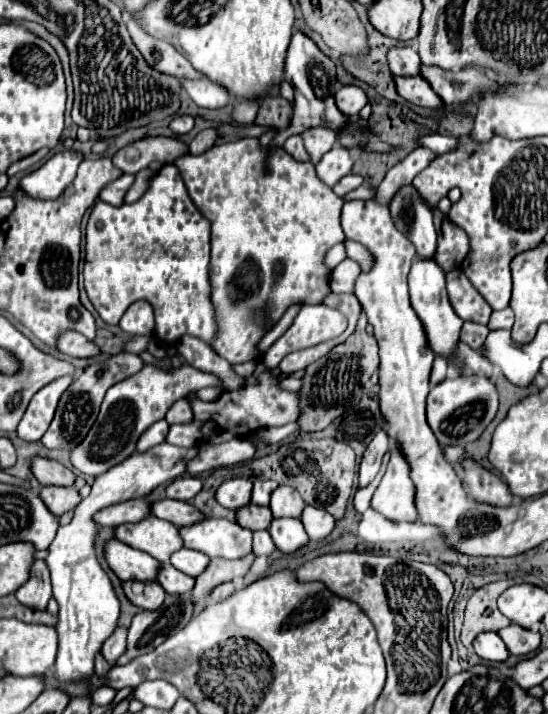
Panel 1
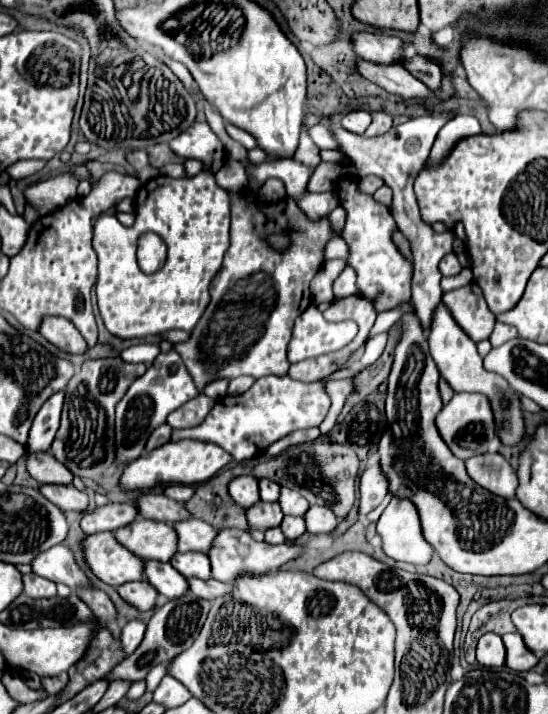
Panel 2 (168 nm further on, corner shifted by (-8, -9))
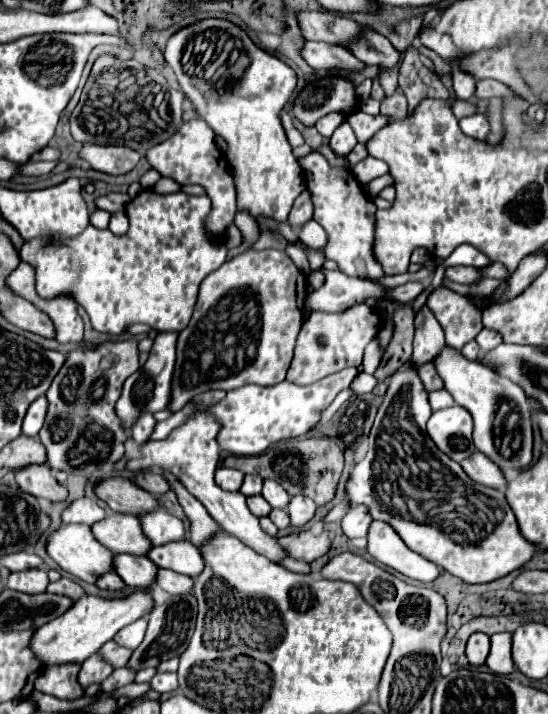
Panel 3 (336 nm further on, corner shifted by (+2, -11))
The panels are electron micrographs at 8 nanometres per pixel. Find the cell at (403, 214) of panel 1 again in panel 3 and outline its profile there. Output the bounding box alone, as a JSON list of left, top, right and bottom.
[446,266,482,284]

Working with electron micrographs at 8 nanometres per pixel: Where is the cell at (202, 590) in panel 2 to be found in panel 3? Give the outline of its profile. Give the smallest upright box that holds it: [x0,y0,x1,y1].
[156,568,194,594]

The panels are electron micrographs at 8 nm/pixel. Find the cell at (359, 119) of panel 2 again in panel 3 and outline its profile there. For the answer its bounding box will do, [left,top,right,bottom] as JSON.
[328,122,358,158]

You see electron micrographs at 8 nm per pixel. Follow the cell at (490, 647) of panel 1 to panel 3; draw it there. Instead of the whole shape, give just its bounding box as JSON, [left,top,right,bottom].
[466,632,490,666]

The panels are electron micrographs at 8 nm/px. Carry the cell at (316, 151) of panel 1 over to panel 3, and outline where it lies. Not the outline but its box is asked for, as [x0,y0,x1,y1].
[288,190,312,230]

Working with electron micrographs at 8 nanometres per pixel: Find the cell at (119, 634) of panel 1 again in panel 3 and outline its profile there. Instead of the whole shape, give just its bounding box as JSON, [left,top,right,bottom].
[114,618,148,650]

